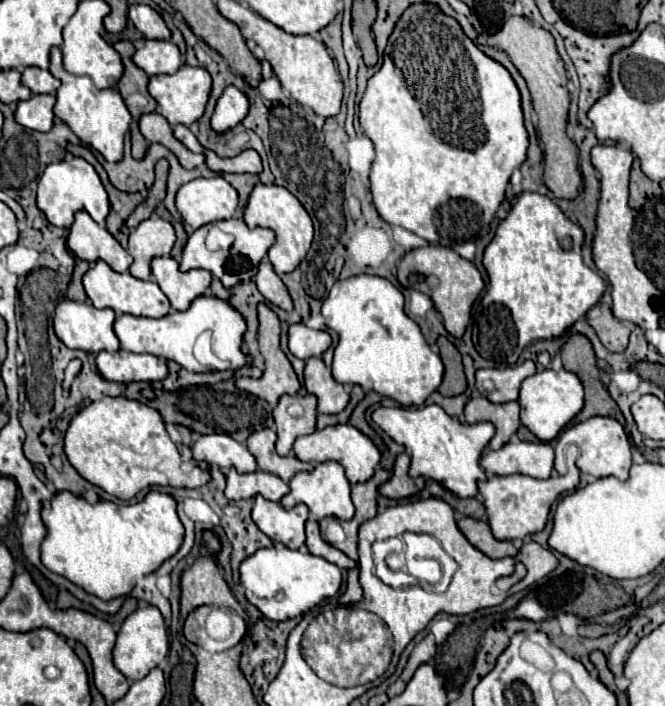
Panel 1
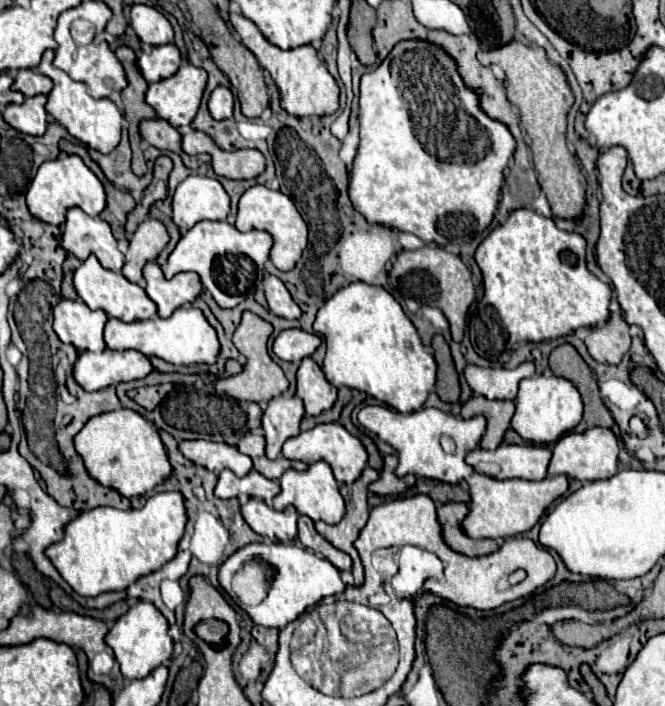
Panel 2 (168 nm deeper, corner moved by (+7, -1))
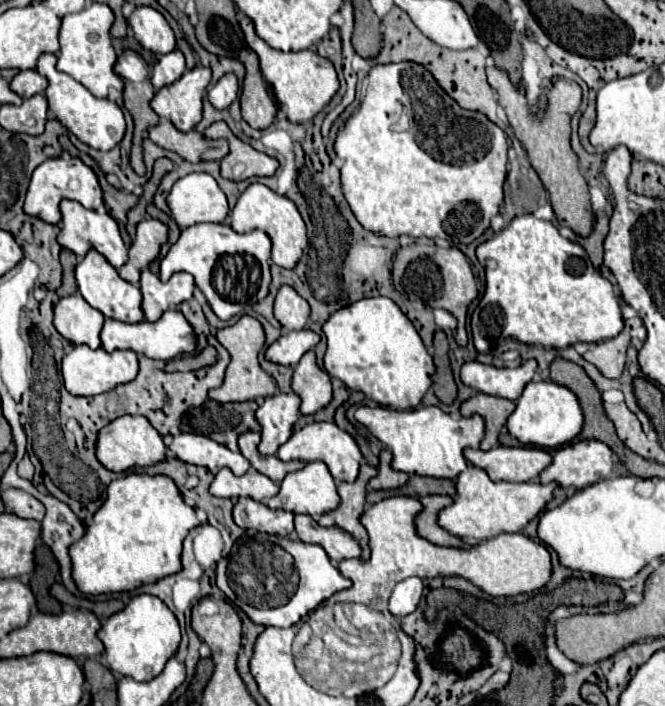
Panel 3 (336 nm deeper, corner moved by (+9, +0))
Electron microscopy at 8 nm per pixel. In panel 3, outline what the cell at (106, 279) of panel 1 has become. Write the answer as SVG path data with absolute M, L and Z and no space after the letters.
M90 250L86 254L86 258L76 266L76 282L78 282L78 290L80 294L84 296L84 300L100 310L106 318L112 318L112 320L120 320L120 322L128 322L128 324L136 324L136 322L142 322L144 320L144 314L142 314L142 294L140 294L140 288L138 286L132 286L130 282L124 282L116 268L96 250Z

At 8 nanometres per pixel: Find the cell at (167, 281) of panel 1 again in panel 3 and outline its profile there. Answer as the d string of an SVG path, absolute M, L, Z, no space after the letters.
M142 270L142 312L148 322L156 322L170 306L178 306L192 298L194 278L186 272L174 274L168 282L162 282L150 270Z

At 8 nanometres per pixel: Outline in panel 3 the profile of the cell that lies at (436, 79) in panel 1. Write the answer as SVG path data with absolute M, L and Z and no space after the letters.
M400 62L374 66L368 80L366 98L362 100L360 110L344 122L334 142L334 152L342 162L344 198L356 220L376 236L406 234L414 238L444 238L454 246L480 238L504 202L502 186L508 162L506 132L484 114L462 110L420 64Z

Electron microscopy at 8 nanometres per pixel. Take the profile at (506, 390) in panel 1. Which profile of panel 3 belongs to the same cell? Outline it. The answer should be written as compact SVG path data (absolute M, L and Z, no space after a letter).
M526 360L518 368L497 368L480 362L466 362L462 366L462 382L478 392L518 400L524 386L534 378L536 360Z

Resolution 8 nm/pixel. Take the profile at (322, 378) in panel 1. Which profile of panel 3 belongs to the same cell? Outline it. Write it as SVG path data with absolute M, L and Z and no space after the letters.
M312 350L306 352L296 366L292 378L292 390L302 398L302 406L300 406L302 414L314 414L330 404L332 382L330 376L318 368Z

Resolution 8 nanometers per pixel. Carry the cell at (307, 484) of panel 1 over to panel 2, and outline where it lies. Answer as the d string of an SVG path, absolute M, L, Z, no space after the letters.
M316 461L306 471L288 469L280 477L280 487L282 487L282 491L272 501L272 507L278 511L286 509L288 505L294 505L300 515L308 515L312 521L326 521L330 525L338 523L346 511L344 509L344 497L340 495L340 489L338 489L338 481L334 479L332 469L326 461Z

